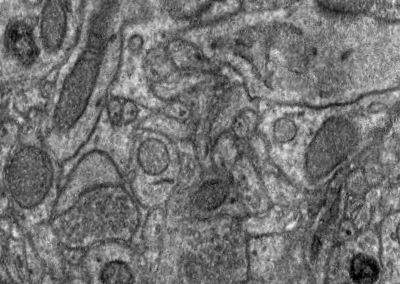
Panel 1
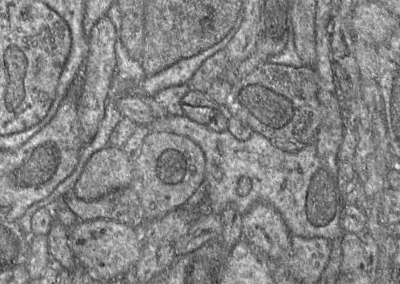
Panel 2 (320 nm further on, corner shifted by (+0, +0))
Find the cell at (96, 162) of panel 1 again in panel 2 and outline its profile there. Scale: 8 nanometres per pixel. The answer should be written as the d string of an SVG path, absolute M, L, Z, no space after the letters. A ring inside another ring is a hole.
M109 144L90 157L73 188L74 193L82 200L91 201L113 190L130 187L133 162L122 148Z

